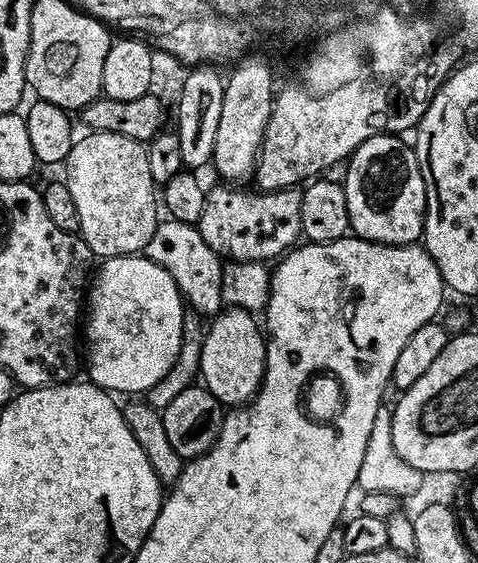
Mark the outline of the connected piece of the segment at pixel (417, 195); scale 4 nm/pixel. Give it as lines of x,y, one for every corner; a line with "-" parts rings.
376,135
363,142
348,159
343,181
346,208
349,210
350,231
360,240
375,241
381,245
407,245
416,243
423,235
427,214
424,178
414,147
403,140
398,135

